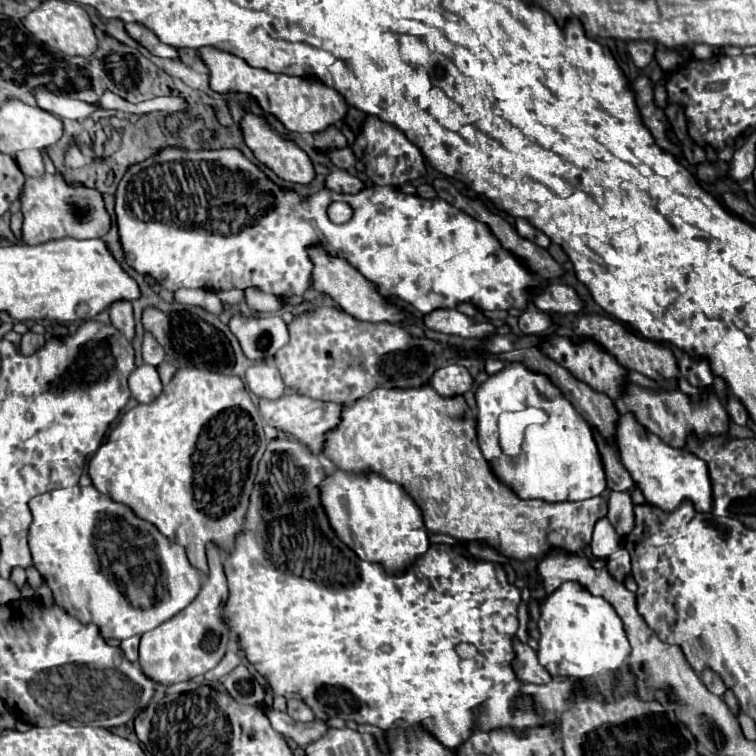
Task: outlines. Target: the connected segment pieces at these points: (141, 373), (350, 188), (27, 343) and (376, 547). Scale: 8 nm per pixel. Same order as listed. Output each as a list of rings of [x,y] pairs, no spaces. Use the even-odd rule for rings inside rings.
[[[148,365],[136,367],[132,371],[132,377],[128,377],[128,387],[132,391],[132,397],[138,403],[154,401],[162,391],[162,383],[160,383],[156,367],[148,367]]]
[[[336,169],[326,177],[326,187],[336,193],[358,193],[364,189],[364,183],[358,177],[350,175],[348,171]]]
[[[26,331],[26,333],[22,335],[22,341],[20,341],[20,353],[22,353],[22,355],[32,355],[32,353],[38,351],[42,345],[44,345],[44,337],[42,337],[42,335],[32,333],[32,331]]]
[[[338,469],[322,481],[320,491],[322,505],[328,513],[328,519],[336,535],[360,559],[382,565],[386,573],[404,573],[430,547],[418,505],[400,485],[384,479],[382,475],[352,475]]]

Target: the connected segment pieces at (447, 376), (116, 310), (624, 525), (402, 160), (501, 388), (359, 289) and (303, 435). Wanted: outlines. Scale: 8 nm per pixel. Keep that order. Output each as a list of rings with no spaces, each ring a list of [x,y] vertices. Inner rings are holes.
[[[452,363],[452,365],[436,369],[430,379],[430,385],[436,389],[436,393],[440,393],[444,397],[462,395],[472,387],[472,383],[474,381],[472,381],[468,369],[460,363]]]
[[[130,301],[112,303],[112,307],[108,307],[108,313],[110,313],[110,323],[126,339],[132,341],[132,337],[134,337],[134,317],[132,317],[132,305],[130,305]]]
[[[612,491],[608,493],[608,519],[618,531],[618,535],[626,535],[634,527],[634,503],[628,493]]]
[[[374,115],[364,119],[360,133],[352,145],[352,151],[366,165],[366,175],[374,181],[374,185],[396,185],[396,187],[400,187],[400,185],[404,185],[404,181],[422,177],[426,173],[424,157],[422,157],[420,149],[414,143],[410,143],[400,129],[392,127],[390,123],[376,119]]]
[[[508,363],[502,371],[490,375],[476,389],[476,407],[478,407],[476,433],[478,433],[478,443],[482,449],[482,455],[490,463],[496,477],[500,481],[504,481],[508,487],[512,487],[514,493],[520,495],[520,499],[542,499],[548,503],[558,503],[558,501],[584,501],[584,499],[598,497],[604,493],[604,489],[606,489],[604,467],[602,467],[600,453],[596,449],[590,425],[572,407],[572,403],[560,393],[560,389],[550,383],[550,379],[546,375],[534,373],[534,371],[526,369],[522,363]],[[532,407],[544,409],[550,415],[550,419],[544,423],[544,411],[532,411]],[[498,415],[500,415],[500,423],[496,429]],[[532,423],[544,423],[544,425],[536,425],[526,431],[526,427]]]
[[[310,245],[308,247],[308,257],[312,261],[312,287],[320,293],[326,293],[330,295],[346,313],[350,313],[354,319],[360,319],[360,321],[372,321],[372,323],[378,323],[378,321],[388,321],[388,323],[396,323],[396,321],[404,321],[408,319],[410,315],[404,313],[402,309],[398,309],[396,305],[390,305],[384,301],[384,297],[378,295],[376,287],[366,281],[348,261],[340,259],[340,257],[334,257],[330,253],[324,251],[324,247],[320,245]]]
[[[290,393],[290,395],[282,395],[280,399],[260,399],[258,403],[260,407],[260,413],[262,413],[262,419],[284,431],[284,433],[290,433],[294,435],[298,441],[302,441],[312,453],[320,455],[322,449],[324,449],[324,433],[334,429],[338,423],[340,423],[340,407],[338,403],[326,403],[326,401],[318,401],[318,399],[310,399],[306,395],[300,395],[300,393]]]

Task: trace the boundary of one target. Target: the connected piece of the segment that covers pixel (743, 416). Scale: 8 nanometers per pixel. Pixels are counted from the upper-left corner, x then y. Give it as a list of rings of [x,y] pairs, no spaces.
[[[728,397],[726,409],[728,409],[728,415],[732,417],[732,421],[734,421],[736,425],[746,425],[746,421],[748,421],[748,411],[746,411],[746,407],[740,403],[740,399]]]

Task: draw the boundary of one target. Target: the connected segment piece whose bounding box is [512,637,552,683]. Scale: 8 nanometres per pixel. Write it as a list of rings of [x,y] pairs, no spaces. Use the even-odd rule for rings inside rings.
[[[512,639],[512,647],[516,651],[516,659],[512,661],[512,669],[516,671],[516,679],[522,683],[548,683],[552,677],[546,673],[544,667],[540,667],[536,653],[532,647],[526,647],[522,641]]]

